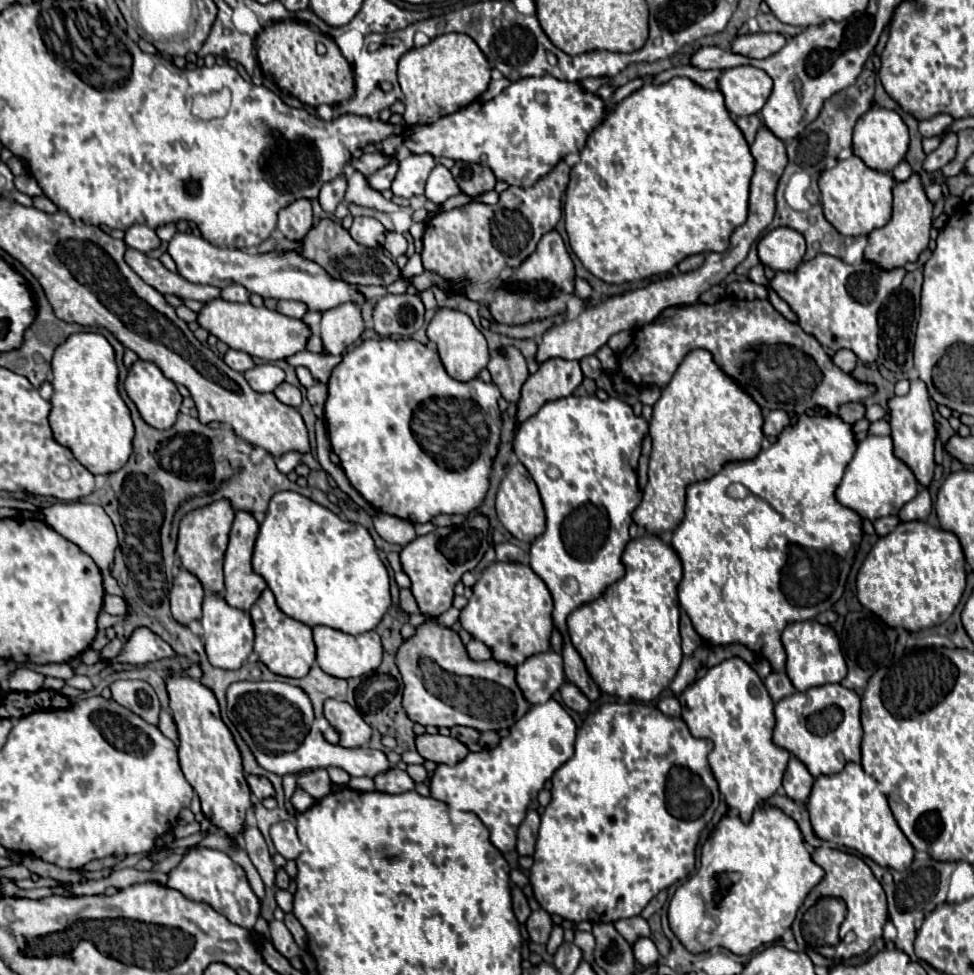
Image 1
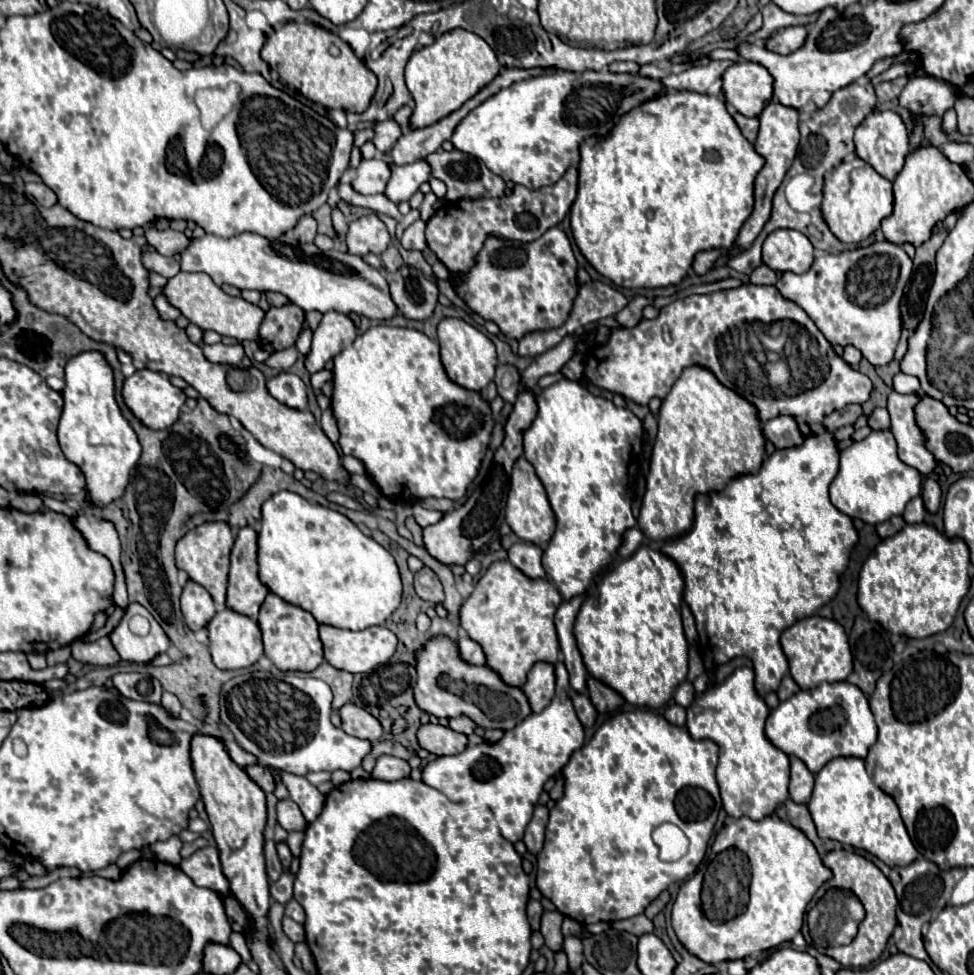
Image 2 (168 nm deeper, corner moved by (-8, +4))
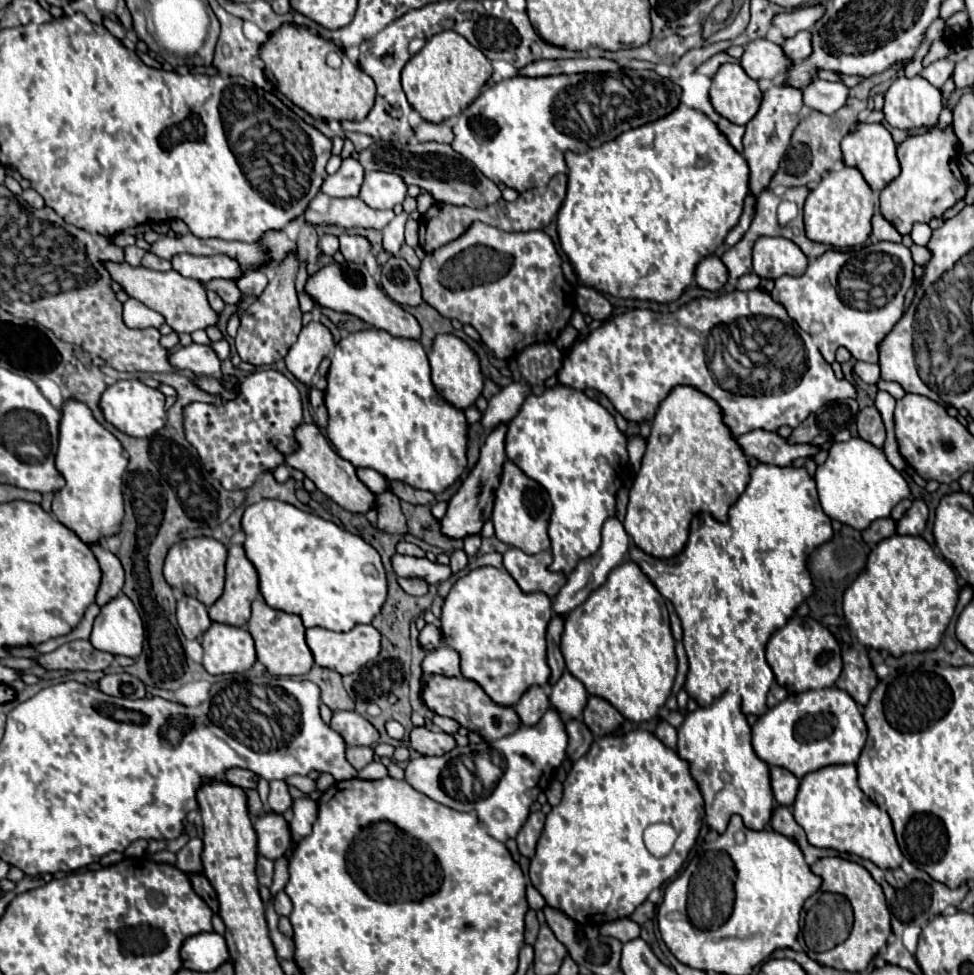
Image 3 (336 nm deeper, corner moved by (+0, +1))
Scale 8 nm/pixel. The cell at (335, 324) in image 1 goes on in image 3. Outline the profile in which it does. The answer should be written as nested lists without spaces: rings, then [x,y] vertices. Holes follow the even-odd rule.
[[[311,321],[309,325],[305,325],[299,333],[299,339],[293,343],[293,347],[289,349],[285,363],[287,369],[301,381],[301,383],[311,383],[319,363],[331,355],[335,349],[335,339],[331,335],[331,331],[319,323],[319,321]]]

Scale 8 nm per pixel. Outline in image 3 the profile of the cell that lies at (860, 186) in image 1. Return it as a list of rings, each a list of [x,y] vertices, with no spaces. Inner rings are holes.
[[[843,167],[823,175],[821,183],[809,193],[805,201],[805,231],[815,243],[833,247],[853,247],[867,241],[871,235],[871,219],[875,213],[873,189],[857,167]]]

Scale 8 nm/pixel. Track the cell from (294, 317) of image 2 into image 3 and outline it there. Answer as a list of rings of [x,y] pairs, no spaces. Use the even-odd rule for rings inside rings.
[[[287,253],[277,267],[269,275],[269,285],[263,291],[263,295],[241,315],[241,325],[235,337],[235,347],[237,353],[243,361],[253,363],[257,367],[271,365],[281,361],[291,345],[297,341],[297,335],[301,331],[301,311],[299,311],[299,301],[297,301],[297,291],[295,291],[295,277],[299,271],[299,259],[295,253]]]

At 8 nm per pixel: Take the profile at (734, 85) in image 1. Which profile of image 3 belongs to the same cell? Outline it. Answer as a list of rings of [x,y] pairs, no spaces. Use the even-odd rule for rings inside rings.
[[[725,63],[719,67],[709,97],[715,111],[737,125],[745,125],[761,103],[757,81],[751,79],[739,63]]]

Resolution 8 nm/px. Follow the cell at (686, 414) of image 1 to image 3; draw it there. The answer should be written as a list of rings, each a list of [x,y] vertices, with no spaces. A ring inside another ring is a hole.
[[[677,385],[661,401],[657,415],[651,425],[651,435],[647,439],[647,451],[643,455],[643,465],[635,477],[629,493],[627,517],[623,521],[625,531],[635,541],[639,549],[657,559],[669,559],[677,555],[689,537],[691,517],[699,511],[711,513],[715,519],[727,519],[727,509],[745,491],[749,483],[749,463],[747,455],[733,439],[729,427],[723,421],[723,409],[709,395],[701,393],[689,385]]]

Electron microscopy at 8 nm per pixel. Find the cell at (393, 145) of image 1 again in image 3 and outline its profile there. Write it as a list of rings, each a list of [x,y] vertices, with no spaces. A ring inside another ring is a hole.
[[[443,31],[433,35],[425,47],[407,61],[401,73],[401,85],[411,107],[425,121],[441,123],[459,115],[471,101],[475,101],[491,73],[491,61],[477,47],[455,31]]]

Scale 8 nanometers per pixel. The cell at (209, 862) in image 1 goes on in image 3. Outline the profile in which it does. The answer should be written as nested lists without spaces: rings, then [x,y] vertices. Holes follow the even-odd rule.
[[[191,839],[179,853],[177,853],[177,867],[187,873],[187,875],[197,875],[203,873],[203,865],[201,865],[201,849],[203,849],[203,841],[201,839]]]

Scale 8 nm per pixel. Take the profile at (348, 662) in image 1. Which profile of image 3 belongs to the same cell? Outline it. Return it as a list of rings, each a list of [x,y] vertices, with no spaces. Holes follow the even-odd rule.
[[[355,625],[347,633],[337,633],[337,631],[313,627],[313,629],[307,629],[307,645],[309,645],[309,649],[315,657],[315,663],[319,667],[327,667],[327,669],[333,669],[341,675],[349,675],[379,655],[381,633],[373,625]]]

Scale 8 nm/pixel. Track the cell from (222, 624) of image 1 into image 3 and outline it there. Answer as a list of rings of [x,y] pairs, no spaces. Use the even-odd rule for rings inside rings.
[[[211,623],[211,627],[201,637],[201,647],[205,651],[203,655],[203,667],[211,675],[223,675],[223,673],[243,673],[253,667],[255,663],[255,647],[253,637],[247,629],[225,625],[225,623]]]

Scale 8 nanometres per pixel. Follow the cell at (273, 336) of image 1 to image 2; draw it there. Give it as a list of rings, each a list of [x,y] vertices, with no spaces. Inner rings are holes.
[[[179,272],[177,276],[167,280],[163,294],[171,306],[175,306],[191,324],[199,326],[201,330],[213,330],[221,336],[233,336],[237,340],[259,340],[259,324],[265,312],[259,306],[245,302],[243,298],[225,294],[203,272]]]

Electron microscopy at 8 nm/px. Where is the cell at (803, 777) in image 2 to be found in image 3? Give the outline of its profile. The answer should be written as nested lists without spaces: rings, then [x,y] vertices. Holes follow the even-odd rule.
[[[771,767],[771,787],[777,803],[791,807],[799,791],[799,779],[785,767]]]

